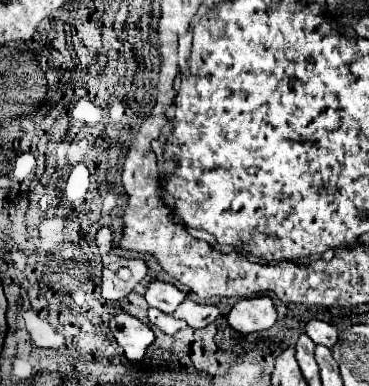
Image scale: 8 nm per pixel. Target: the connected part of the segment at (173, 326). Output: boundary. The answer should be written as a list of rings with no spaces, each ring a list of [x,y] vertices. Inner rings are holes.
[[[148,308],[148,318],[150,318],[150,322],[152,322],[154,326],[158,326],[158,328],[160,328],[162,332],[166,332],[166,334],[174,334],[174,332],[186,328],[186,322],[174,318],[172,314],[158,312],[156,308]]]

